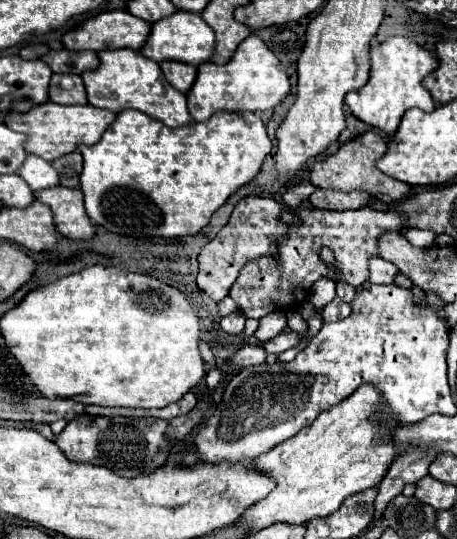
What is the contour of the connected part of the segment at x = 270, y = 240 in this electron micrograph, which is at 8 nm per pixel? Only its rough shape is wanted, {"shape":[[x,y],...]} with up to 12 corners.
{"shape":[[247,196],[199,254],[197,286],[223,300],[241,268],[289,234],[283,206]]}

